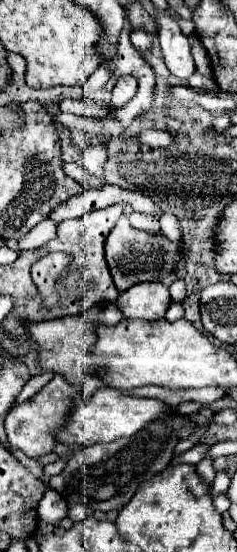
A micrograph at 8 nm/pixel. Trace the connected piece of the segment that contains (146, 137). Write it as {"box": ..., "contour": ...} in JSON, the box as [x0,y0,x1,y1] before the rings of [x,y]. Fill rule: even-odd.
{"box":[141,130,175,148],"contour":[[[143,130],[141,132],[141,142],[155,146],[155,148],[169,148],[175,144],[173,136],[169,132],[157,132],[157,130]]]}

